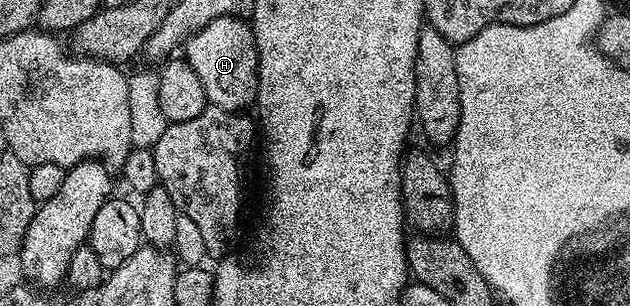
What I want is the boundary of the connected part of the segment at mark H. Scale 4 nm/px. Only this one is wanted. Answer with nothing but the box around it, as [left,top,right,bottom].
[184,17,258,111]

